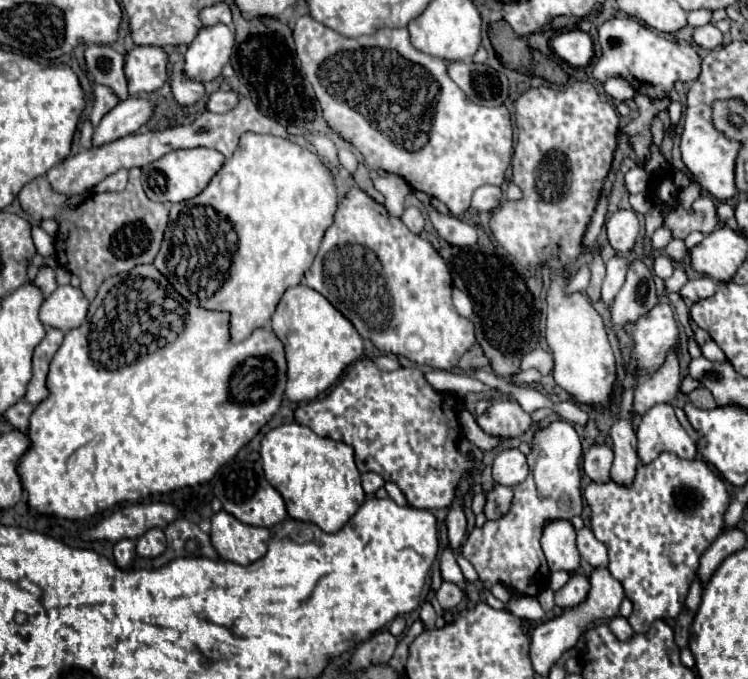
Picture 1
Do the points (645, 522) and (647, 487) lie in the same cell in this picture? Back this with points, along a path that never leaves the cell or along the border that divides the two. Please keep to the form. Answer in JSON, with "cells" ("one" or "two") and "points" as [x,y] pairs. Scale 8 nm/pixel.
{"cells":"one","points":[[656,503],[654,494]]}

